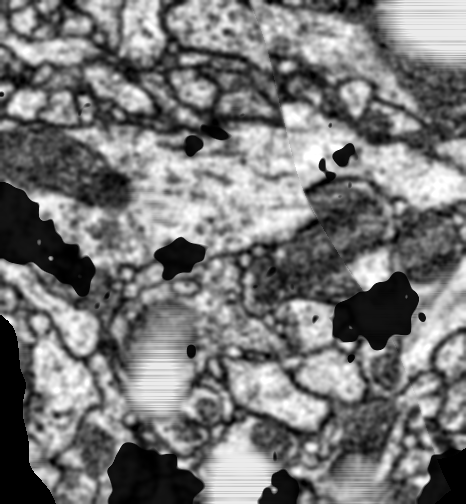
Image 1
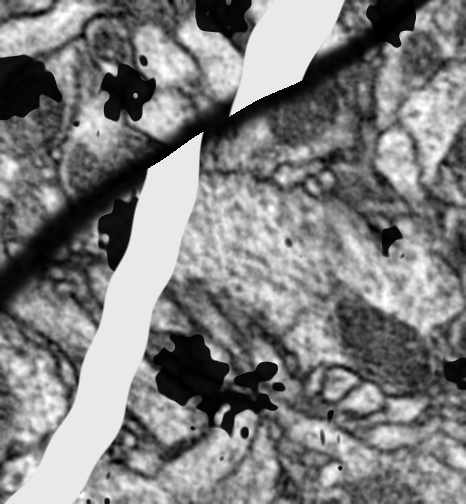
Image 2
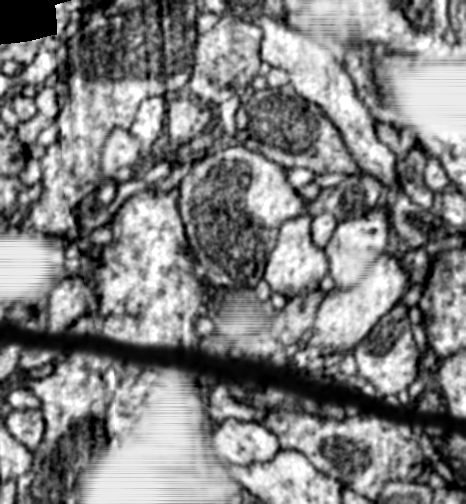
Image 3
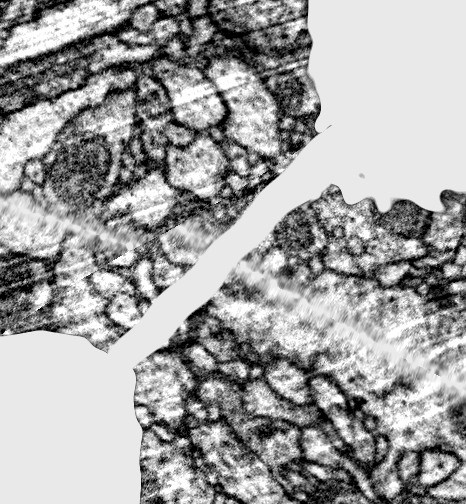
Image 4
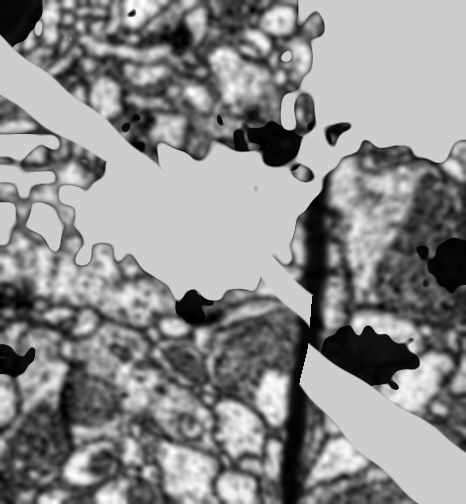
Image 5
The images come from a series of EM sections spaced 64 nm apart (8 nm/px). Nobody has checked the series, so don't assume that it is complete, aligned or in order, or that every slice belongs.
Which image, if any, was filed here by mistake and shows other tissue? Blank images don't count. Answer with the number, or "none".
none

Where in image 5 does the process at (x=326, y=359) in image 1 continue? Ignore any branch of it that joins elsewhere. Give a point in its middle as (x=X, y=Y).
(x=241, y=494)

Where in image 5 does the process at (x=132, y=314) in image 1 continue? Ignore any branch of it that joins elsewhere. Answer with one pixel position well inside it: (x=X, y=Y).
(x=105, y=391)

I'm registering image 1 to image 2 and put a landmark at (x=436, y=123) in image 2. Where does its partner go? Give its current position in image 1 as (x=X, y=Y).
(x=55, y=380)

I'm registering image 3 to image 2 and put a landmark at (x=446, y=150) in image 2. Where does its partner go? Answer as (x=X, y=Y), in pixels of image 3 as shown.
(x=255, y=493)

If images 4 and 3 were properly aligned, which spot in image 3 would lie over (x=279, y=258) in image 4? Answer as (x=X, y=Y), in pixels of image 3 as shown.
(x=204, y=288)

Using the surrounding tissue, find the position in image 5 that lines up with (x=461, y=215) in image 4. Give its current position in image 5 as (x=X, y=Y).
(x=19, y=400)

